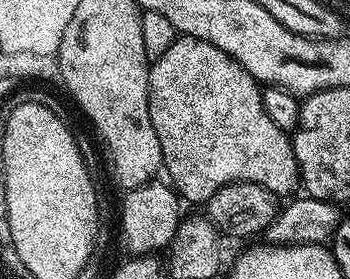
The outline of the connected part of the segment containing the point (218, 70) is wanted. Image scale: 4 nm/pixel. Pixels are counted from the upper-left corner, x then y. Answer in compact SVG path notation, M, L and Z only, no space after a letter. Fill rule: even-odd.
M180 36L174 42L174 46L170 46L170 50L166 50L166 54L162 54L162 58L151 61L148 69L148 105L150 106L150 122L154 126L154 134L158 134L158 146L162 146L162 165L163 171L168 171L167 179L170 181L171 187L178 193L181 201L192 204L207 205L208 199L218 190L222 190L222 186L227 184L241 184L242 182L250 182L262 186L266 190L270 190L277 198L291 197L295 188L301 187L300 167L294 158L294 150L289 133L284 132L276 123L274 118L270 118L270 114L266 114L264 109L264 94L261 85L253 76L250 75L242 65L234 58L230 58L222 50L218 50L218 46L210 46L210 42L202 42L193 36Z

